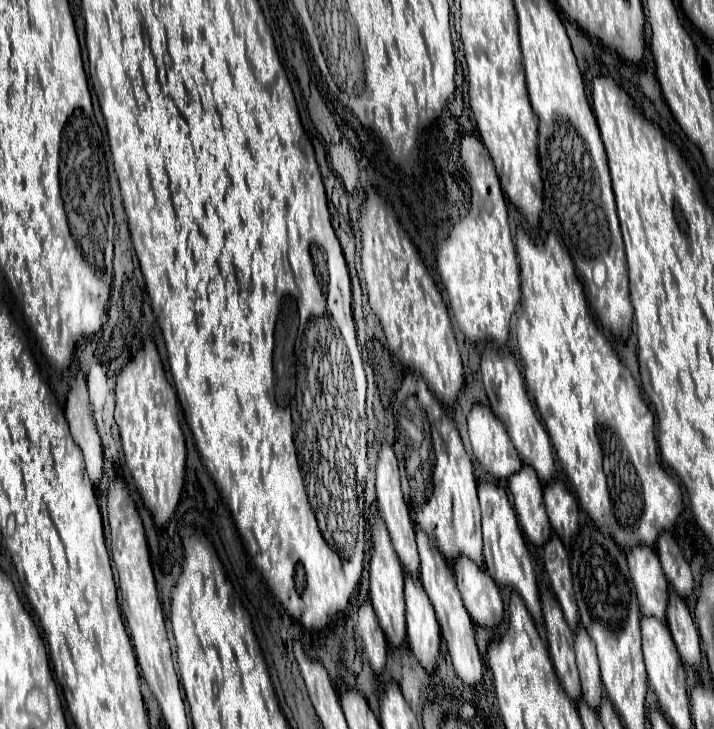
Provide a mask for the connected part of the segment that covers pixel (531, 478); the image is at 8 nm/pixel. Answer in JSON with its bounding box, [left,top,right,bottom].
[509,466,551,546]

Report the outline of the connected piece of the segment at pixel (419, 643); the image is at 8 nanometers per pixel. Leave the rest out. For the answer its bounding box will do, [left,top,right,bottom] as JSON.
[405,574,441,672]

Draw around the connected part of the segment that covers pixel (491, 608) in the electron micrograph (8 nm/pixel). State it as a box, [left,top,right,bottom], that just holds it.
[453,556,503,626]

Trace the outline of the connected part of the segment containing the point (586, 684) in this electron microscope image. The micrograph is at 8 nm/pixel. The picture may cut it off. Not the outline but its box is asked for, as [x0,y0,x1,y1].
[575,626,603,708]

